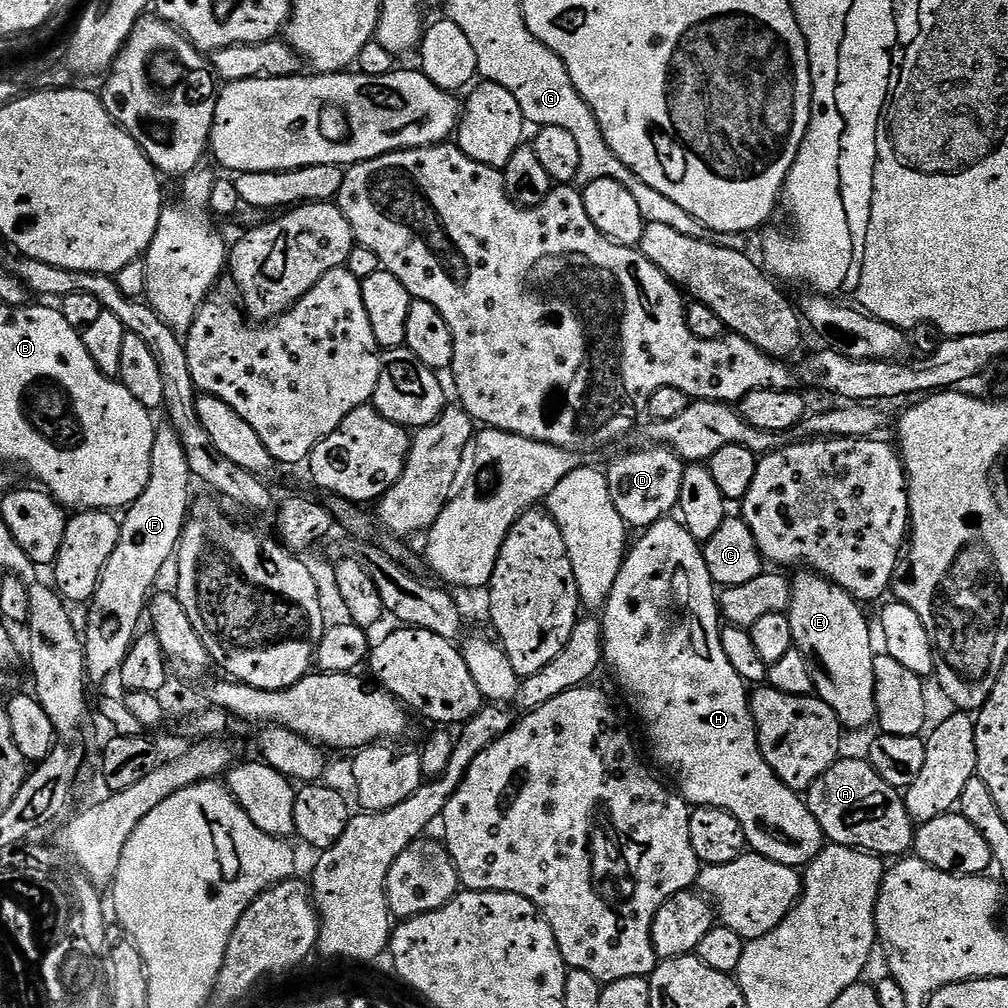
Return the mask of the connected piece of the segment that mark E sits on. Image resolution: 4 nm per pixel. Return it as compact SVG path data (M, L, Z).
M811 570L797 572L800 573L791 577L792 593L786 615L793 645L812 666L815 695L834 710L845 729L871 725L876 719L874 662L878 655L877 649L872 649L873 625L868 625L858 601L834 581Z

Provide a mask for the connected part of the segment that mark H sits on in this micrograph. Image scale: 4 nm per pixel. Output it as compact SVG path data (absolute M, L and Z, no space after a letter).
M665 518L654 522L650 527L643 529L639 536L640 541L636 545L633 543L627 549L624 564L614 582L614 590L610 590L608 603L602 609L603 663L607 666L609 664L616 671L616 680L620 683L621 690L628 695L628 700L632 703L637 718L644 723L644 732L648 735L648 744L652 747L653 758L672 775L679 795L683 796L689 805L702 808L721 808L734 814L734 818L738 818L744 831L747 847L755 855L770 858L770 862L778 862L782 866L790 866L797 870L803 869L811 864L815 856L824 849L826 837L824 831L818 826L814 814L810 814L801 793L786 787L774 774L774 770L770 770L766 758L762 758L760 743L756 737L756 723L752 721L749 685L745 684L744 679L738 674L738 670L734 670L734 666L730 666L730 658L726 658L726 650L722 650L722 638L720 637L722 617L718 603L718 588L712 583L710 570L706 570L701 545L676 518Z

